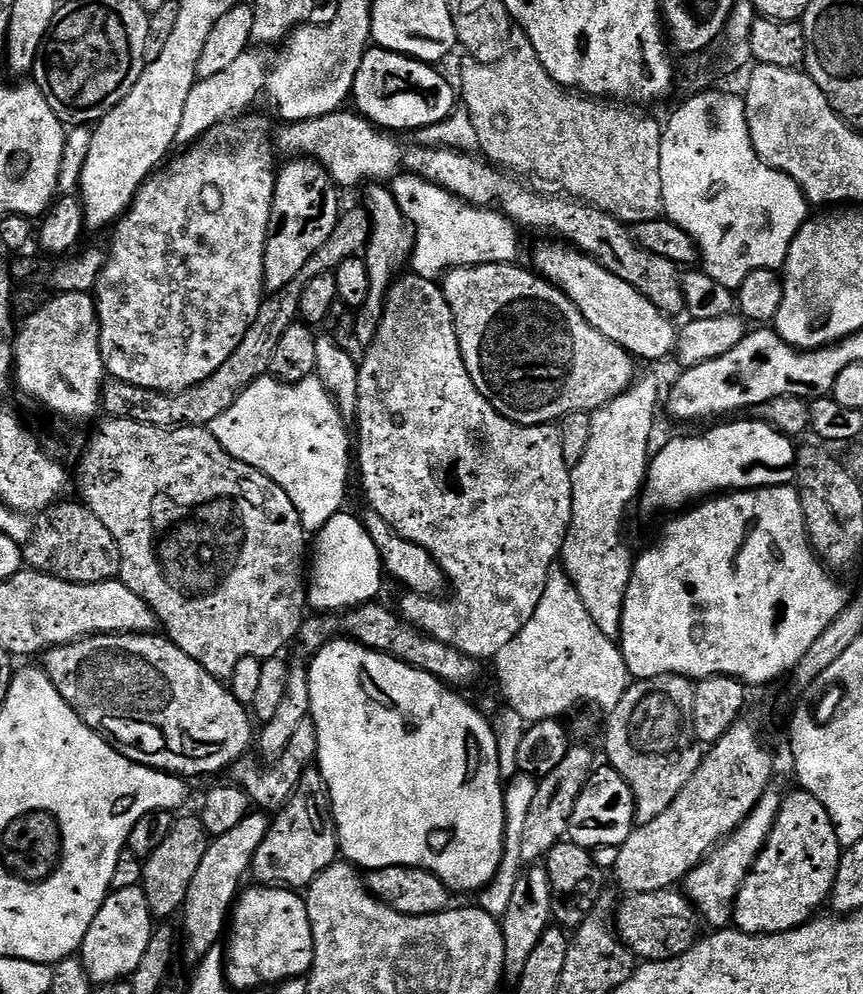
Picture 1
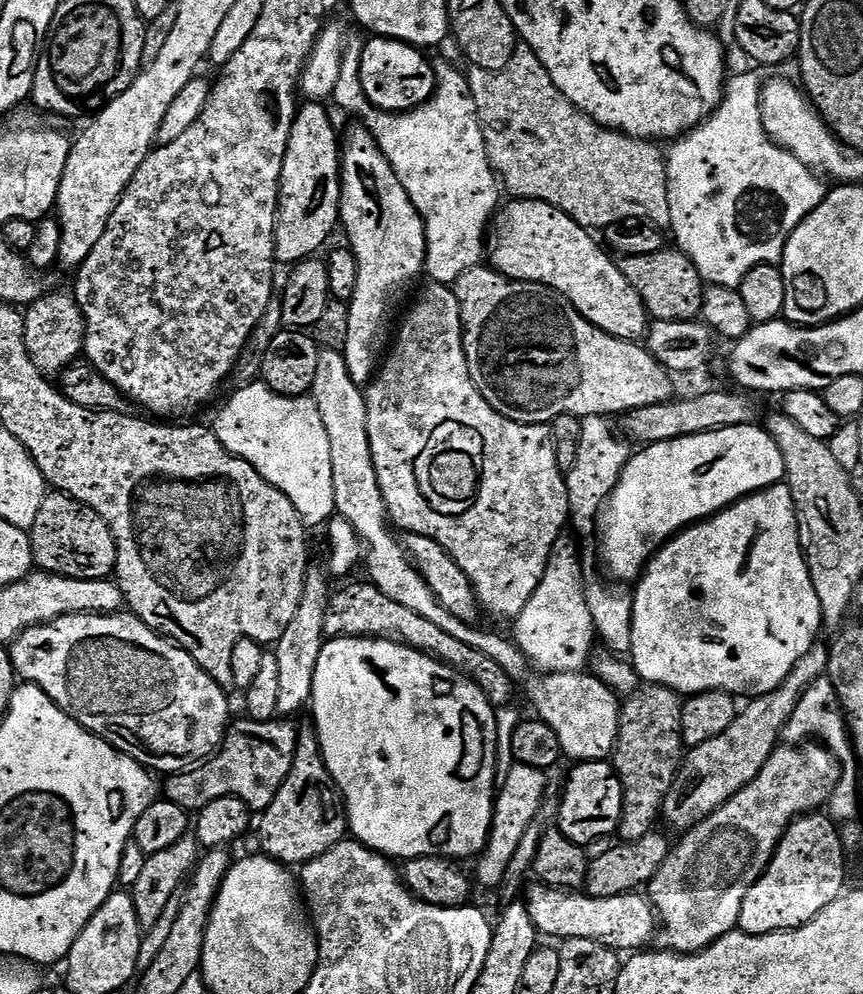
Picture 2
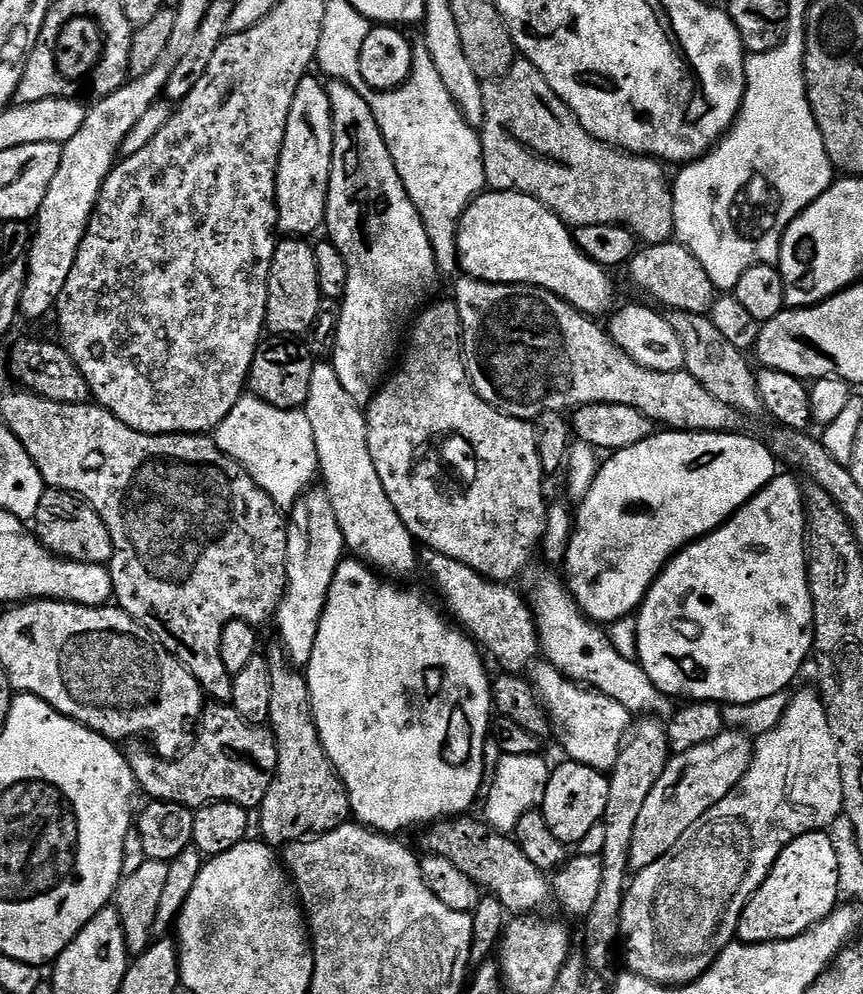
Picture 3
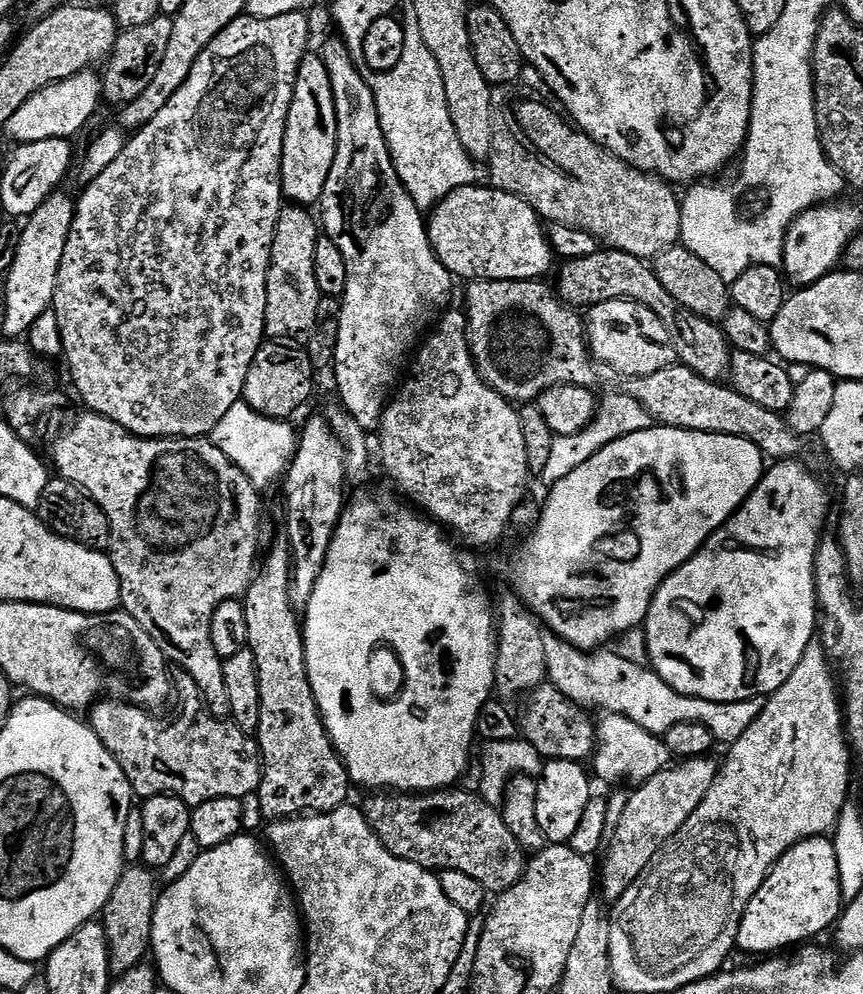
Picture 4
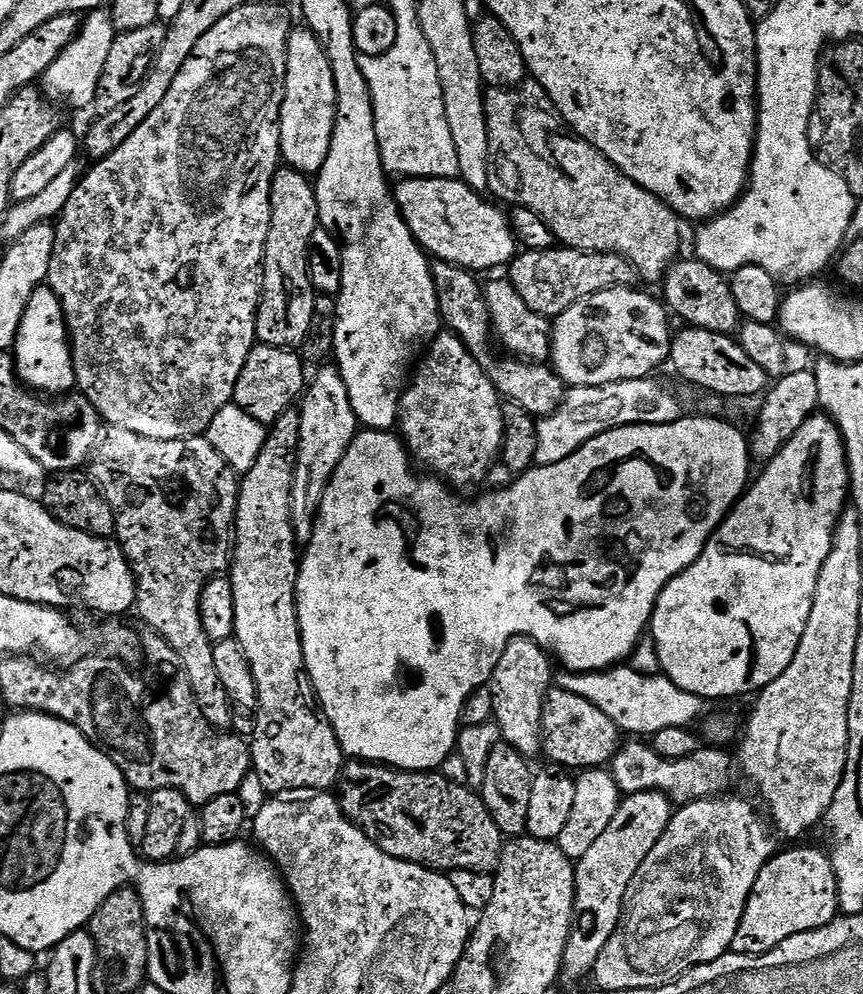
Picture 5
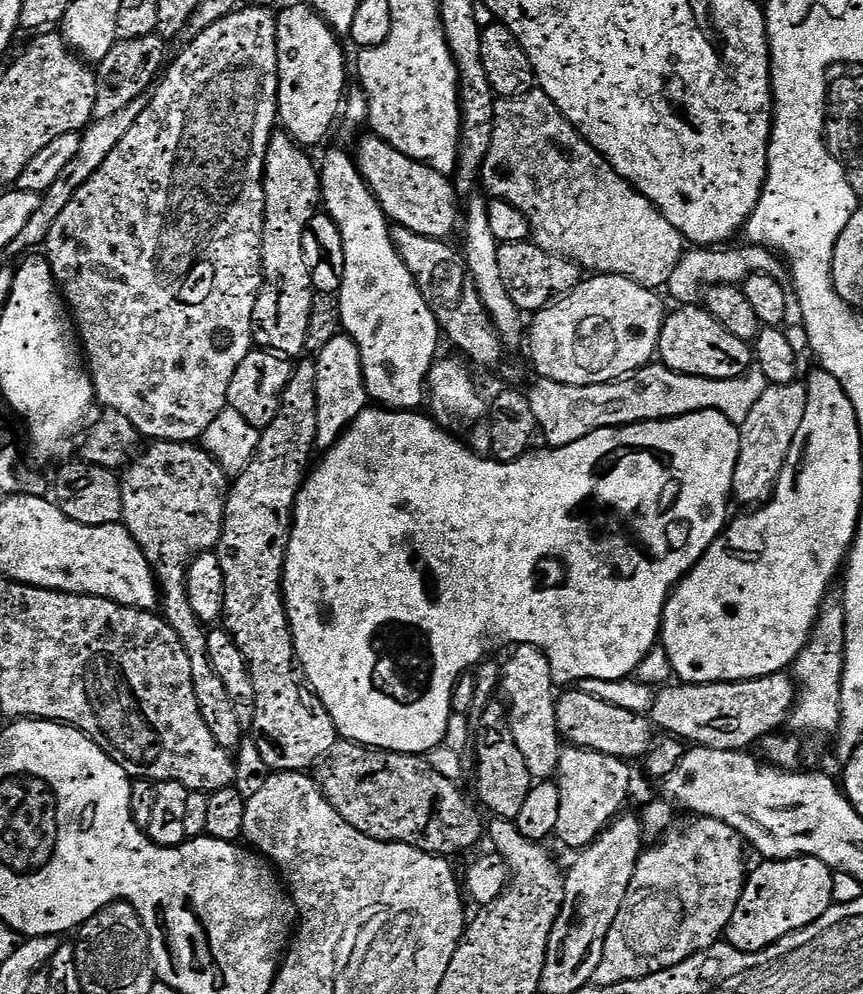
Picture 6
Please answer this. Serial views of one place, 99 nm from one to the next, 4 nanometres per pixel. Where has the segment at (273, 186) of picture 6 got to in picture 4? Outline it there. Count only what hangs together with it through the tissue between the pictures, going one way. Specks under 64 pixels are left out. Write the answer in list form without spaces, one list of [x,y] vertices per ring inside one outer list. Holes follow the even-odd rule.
[[[304,206],[281,207],[276,233],[272,239],[264,334],[276,342],[303,341],[311,335],[318,318],[321,295],[314,278],[314,246],[319,242],[322,232],[317,217],[313,213],[312,217],[308,212],[311,211]]]

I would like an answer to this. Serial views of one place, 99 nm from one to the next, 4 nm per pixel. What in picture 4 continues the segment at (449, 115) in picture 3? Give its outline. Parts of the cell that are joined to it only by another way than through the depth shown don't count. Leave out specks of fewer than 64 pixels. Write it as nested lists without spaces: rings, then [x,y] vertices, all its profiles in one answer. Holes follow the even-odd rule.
[[[408,10],[405,16],[402,16],[402,23],[404,45],[402,58],[398,58],[398,66],[394,66],[394,70],[389,72],[369,75],[367,81],[376,99],[378,118],[382,126],[382,134],[388,143],[388,153],[395,158],[398,178],[404,183],[406,191],[412,193],[412,200],[421,210],[431,210],[453,188],[464,188],[467,184],[477,183],[478,168],[459,142],[458,134],[455,133],[454,124],[447,110],[446,87],[442,82],[442,73],[434,55],[422,40],[418,18],[412,10]],[[424,144],[436,144],[438,151],[449,152],[448,168],[442,169],[437,174],[436,180],[428,180],[425,184],[420,184],[420,176],[412,172],[412,160],[408,155],[411,152],[422,151]]]

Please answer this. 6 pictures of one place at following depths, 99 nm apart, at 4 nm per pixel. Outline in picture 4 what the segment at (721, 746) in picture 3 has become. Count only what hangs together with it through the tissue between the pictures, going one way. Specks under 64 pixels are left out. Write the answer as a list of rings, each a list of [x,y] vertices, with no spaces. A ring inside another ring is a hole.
[[[697,756],[694,760],[681,760],[680,768],[665,767],[664,771],[654,774],[645,784],[639,785],[629,795],[626,810],[618,826],[611,829],[610,839],[603,853],[604,865],[598,868],[598,884],[604,887],[603,899],[615,902],[624,896],[625,890],[635,884],[636,879],[647,870],[652,859],[660,849],[671,840],[674,834],[690,818],[710,790],[718,775],[717,761],[708,756]]]

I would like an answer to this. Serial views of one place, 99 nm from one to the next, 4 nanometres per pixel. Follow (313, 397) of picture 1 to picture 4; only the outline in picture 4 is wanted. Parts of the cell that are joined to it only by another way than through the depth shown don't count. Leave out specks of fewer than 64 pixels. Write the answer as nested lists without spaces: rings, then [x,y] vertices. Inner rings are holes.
[[[241,402],[226,410],[222,422],[214,426],[210,439],[234,466],[238,466],[238,470],[242,470],[242,474],[246,474],[246,478],[250,478],[257,490],[265,490],[287,473],[288,465],[296,454],[298,432],[290,425],[283,420],[271,420],[268,416],[258,414],[248,404]]]

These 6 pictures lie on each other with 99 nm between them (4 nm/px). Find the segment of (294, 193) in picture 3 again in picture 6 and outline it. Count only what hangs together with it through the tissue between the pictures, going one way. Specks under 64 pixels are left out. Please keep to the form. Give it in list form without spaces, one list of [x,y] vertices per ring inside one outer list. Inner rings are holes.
[[[300,2],[276,16],[276,53],[278,54],[279,123],[297,144],[320,144],[328,136],[346,100],[348,72],[344,69],[341,41],[326,21]]]

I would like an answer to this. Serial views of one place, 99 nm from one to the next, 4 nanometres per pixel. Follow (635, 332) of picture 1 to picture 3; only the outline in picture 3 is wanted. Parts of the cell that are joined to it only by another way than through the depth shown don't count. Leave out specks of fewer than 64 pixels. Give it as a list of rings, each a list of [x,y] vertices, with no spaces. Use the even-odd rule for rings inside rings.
[[[481,192],[460,219],[456,259],[459,271],[470,280],[545,288],[589,318],[607,317],[613,311],[612,299],[616,292],[608,277],[611,275],[582,254],[569,225],[525,192]]]

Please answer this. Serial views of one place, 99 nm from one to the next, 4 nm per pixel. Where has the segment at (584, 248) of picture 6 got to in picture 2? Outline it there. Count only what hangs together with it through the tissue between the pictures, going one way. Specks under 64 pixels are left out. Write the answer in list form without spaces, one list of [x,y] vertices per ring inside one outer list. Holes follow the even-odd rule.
[[[517,43],[510,62],[502,70],[487,72],[469,67],[466,75],[478,122],[482,126],[488,160],[503,187],[508,187],[513,197],[545,200],[589,230],[603,230],[626,218],[647,220],[661,230],[669,227],[668,165],[661,145],[603,128],[591,120],[564,97],[558,86],[554,86],[546,66],[542,66],[527,44]]]

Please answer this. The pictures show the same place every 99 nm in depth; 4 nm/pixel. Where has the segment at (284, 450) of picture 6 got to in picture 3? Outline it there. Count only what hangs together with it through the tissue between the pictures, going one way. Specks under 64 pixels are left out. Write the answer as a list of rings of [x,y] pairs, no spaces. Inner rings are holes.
[[[279,647],[267,649],[268,665],[272,668],[270,674],[270,718],[268,724],[273,736],[276,737],[278,762],[276,773],[270,782],[270,790],[258,809],[260,815],[260,832],[263,843],[269,846],[287,846],[295,844],[297,840],[306,840],[314,836],[321,836],[323,832],[334,830],[338,826],[349,823],[352,807],[348,801],[348,791],[340,781],[340,775],[332,760],[320,741],[316,729],[316,719],[312,716],[312,695],[308,689],[308,681],[300,676],[295,667],[286,659]]]

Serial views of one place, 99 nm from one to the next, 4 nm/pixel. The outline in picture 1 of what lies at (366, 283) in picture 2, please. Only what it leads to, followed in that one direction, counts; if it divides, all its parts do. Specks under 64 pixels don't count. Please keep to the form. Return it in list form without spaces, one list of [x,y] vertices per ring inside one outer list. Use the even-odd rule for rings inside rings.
[[[372,186],[367,189],[368,203],[366,209],[371,217],[371,236],[366,249],[366,259],[370,270],[370,298],[364,307],[359,309],[356,320],[356,336],[364,344],[371,345],[376,339],[376,327],[380,324],[380,318],[384,315],[384,305],[389,288],[397,279],[400,267],[409,263],[414,243],[414,233],[406,223],[402,210],[398,206],[395,195],[388,192],[384,186]]]

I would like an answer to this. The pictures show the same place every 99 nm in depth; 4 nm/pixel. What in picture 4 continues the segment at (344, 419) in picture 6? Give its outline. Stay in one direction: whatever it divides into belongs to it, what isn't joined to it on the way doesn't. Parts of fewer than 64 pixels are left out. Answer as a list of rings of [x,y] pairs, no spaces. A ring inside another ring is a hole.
[[[312,416],[298,432],[298,447],[292,463],[288,465],[284,484],[284,496],[288,499],[288,540],[290,559],[292,562],[292,581],[290,582],[290,602],[293,608],[303,610],[310,602],[310,594],[314,592],[314,582],[318,582],[318,574],[322,574],[322,566],[326,562],[326,554],[330,550],[332,535],[340,523],[340,515],[346,507],[344,500],[344,476],[346,477],[346,449],[336,437],[331,423],[320,416]]]

